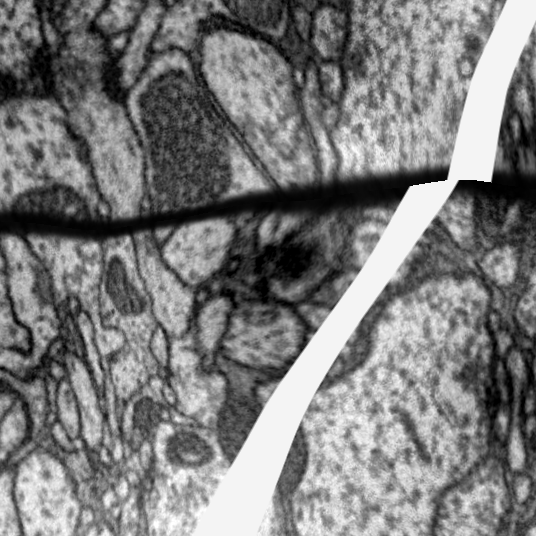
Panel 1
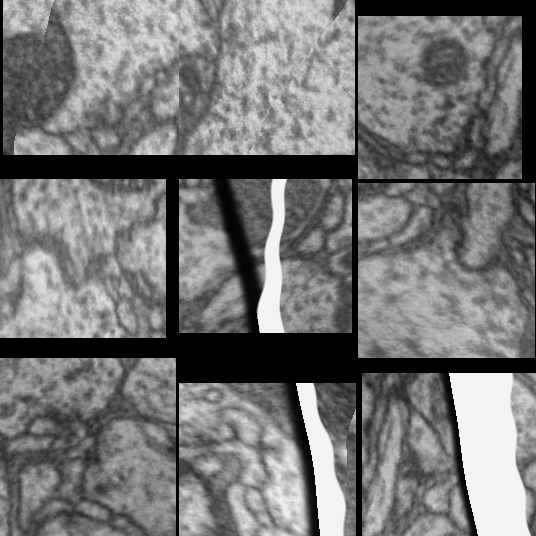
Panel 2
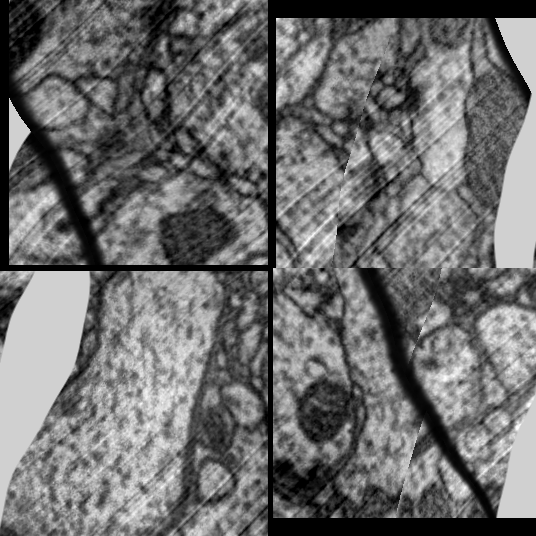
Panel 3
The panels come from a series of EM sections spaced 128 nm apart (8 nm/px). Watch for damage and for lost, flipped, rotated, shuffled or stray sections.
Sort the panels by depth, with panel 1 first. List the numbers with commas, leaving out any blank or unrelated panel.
1, 2, 3

